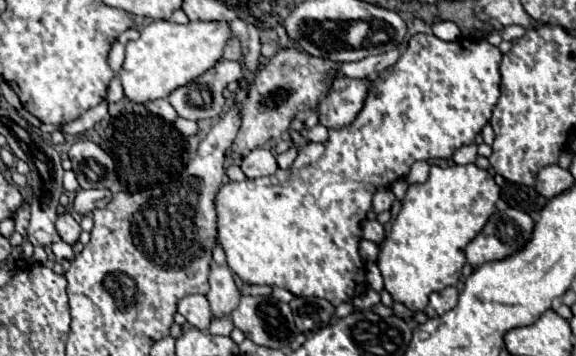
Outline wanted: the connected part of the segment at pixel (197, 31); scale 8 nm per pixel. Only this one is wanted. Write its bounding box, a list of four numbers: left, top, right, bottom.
[120,19,230,103]

